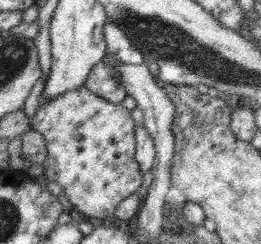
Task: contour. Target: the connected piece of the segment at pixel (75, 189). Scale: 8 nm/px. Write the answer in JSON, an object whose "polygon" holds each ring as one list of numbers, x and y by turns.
{"polygon":[[80,86,55,98,43,97,32,118,31,130,43,135,46,143,47,158,42,162,46,178,63,188,62,192,69,199,75,213,81,212,93,222,97,223,113,215,124,198,142,190,143,174,139,170,139,163,134,159,136,126,131,117,131,110,123,107,122,103,107,102,87,87]]}

